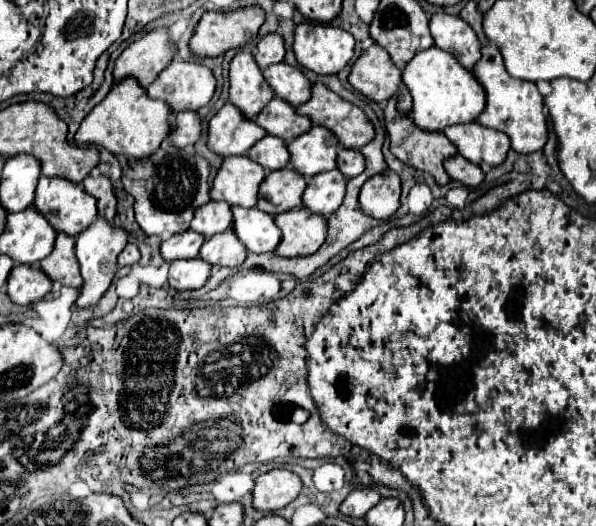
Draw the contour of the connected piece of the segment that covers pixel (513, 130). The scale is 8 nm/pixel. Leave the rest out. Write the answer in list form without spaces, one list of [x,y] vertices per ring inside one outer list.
[[[487,45],[481,49],[481,59],[475,65],[473,73],[483,83],[487,91],[487,107],[477,117],[477,121],[485,127],[501,129],[509,135],[511,147],[517,153],[535,153],[543,149],[549,139],[549,127],[543,113],[543,95],[537,91],[537,85],[531,81],[515,79],[507,73],[503,65],[503,57],[495,45]]]

